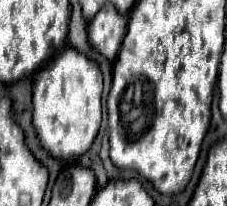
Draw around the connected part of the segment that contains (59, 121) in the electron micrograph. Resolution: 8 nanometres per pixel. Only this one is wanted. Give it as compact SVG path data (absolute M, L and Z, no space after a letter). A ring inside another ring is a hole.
M76 49L58 53L34 81L34 115L32 125L42 149L54 159L74 161L94 143L102 121L102 73L100 67L82 57Z

